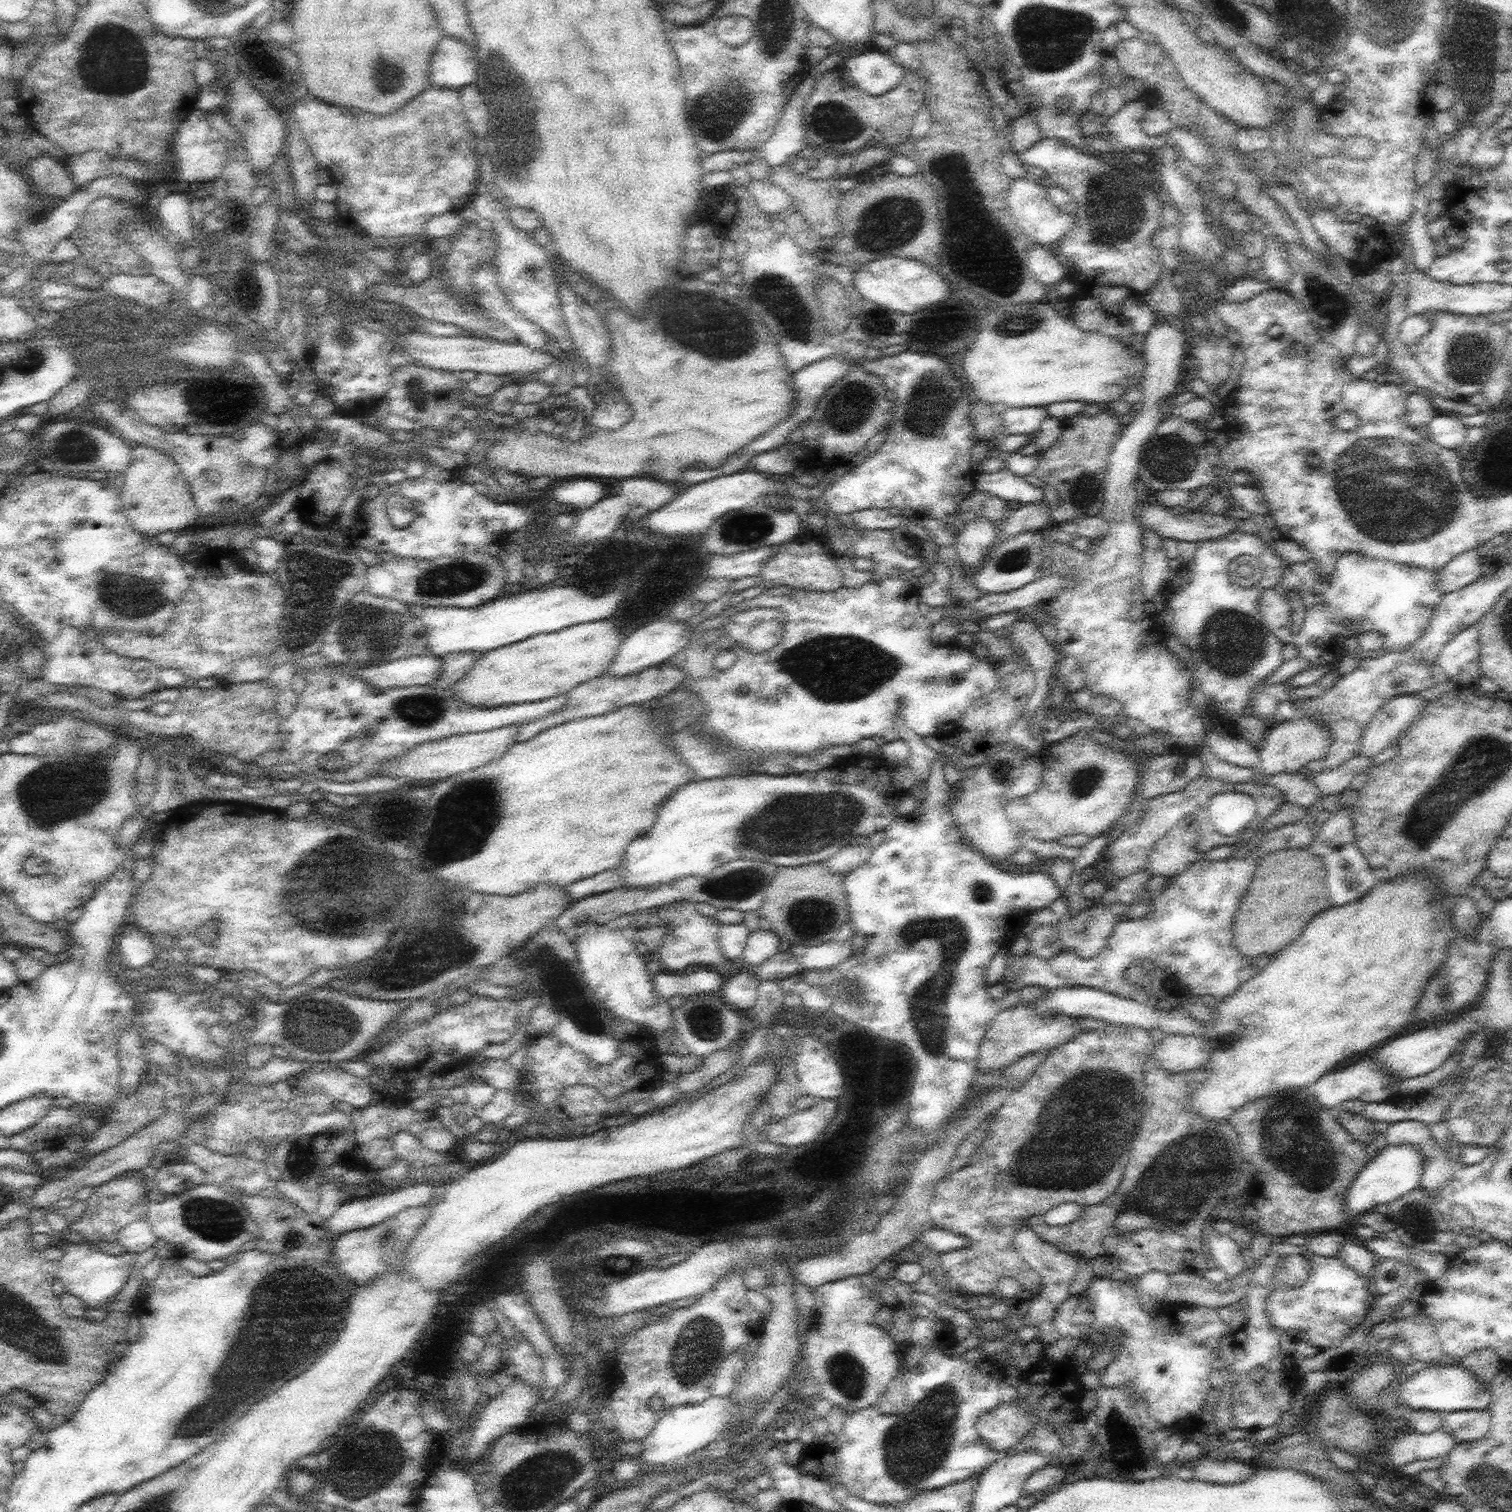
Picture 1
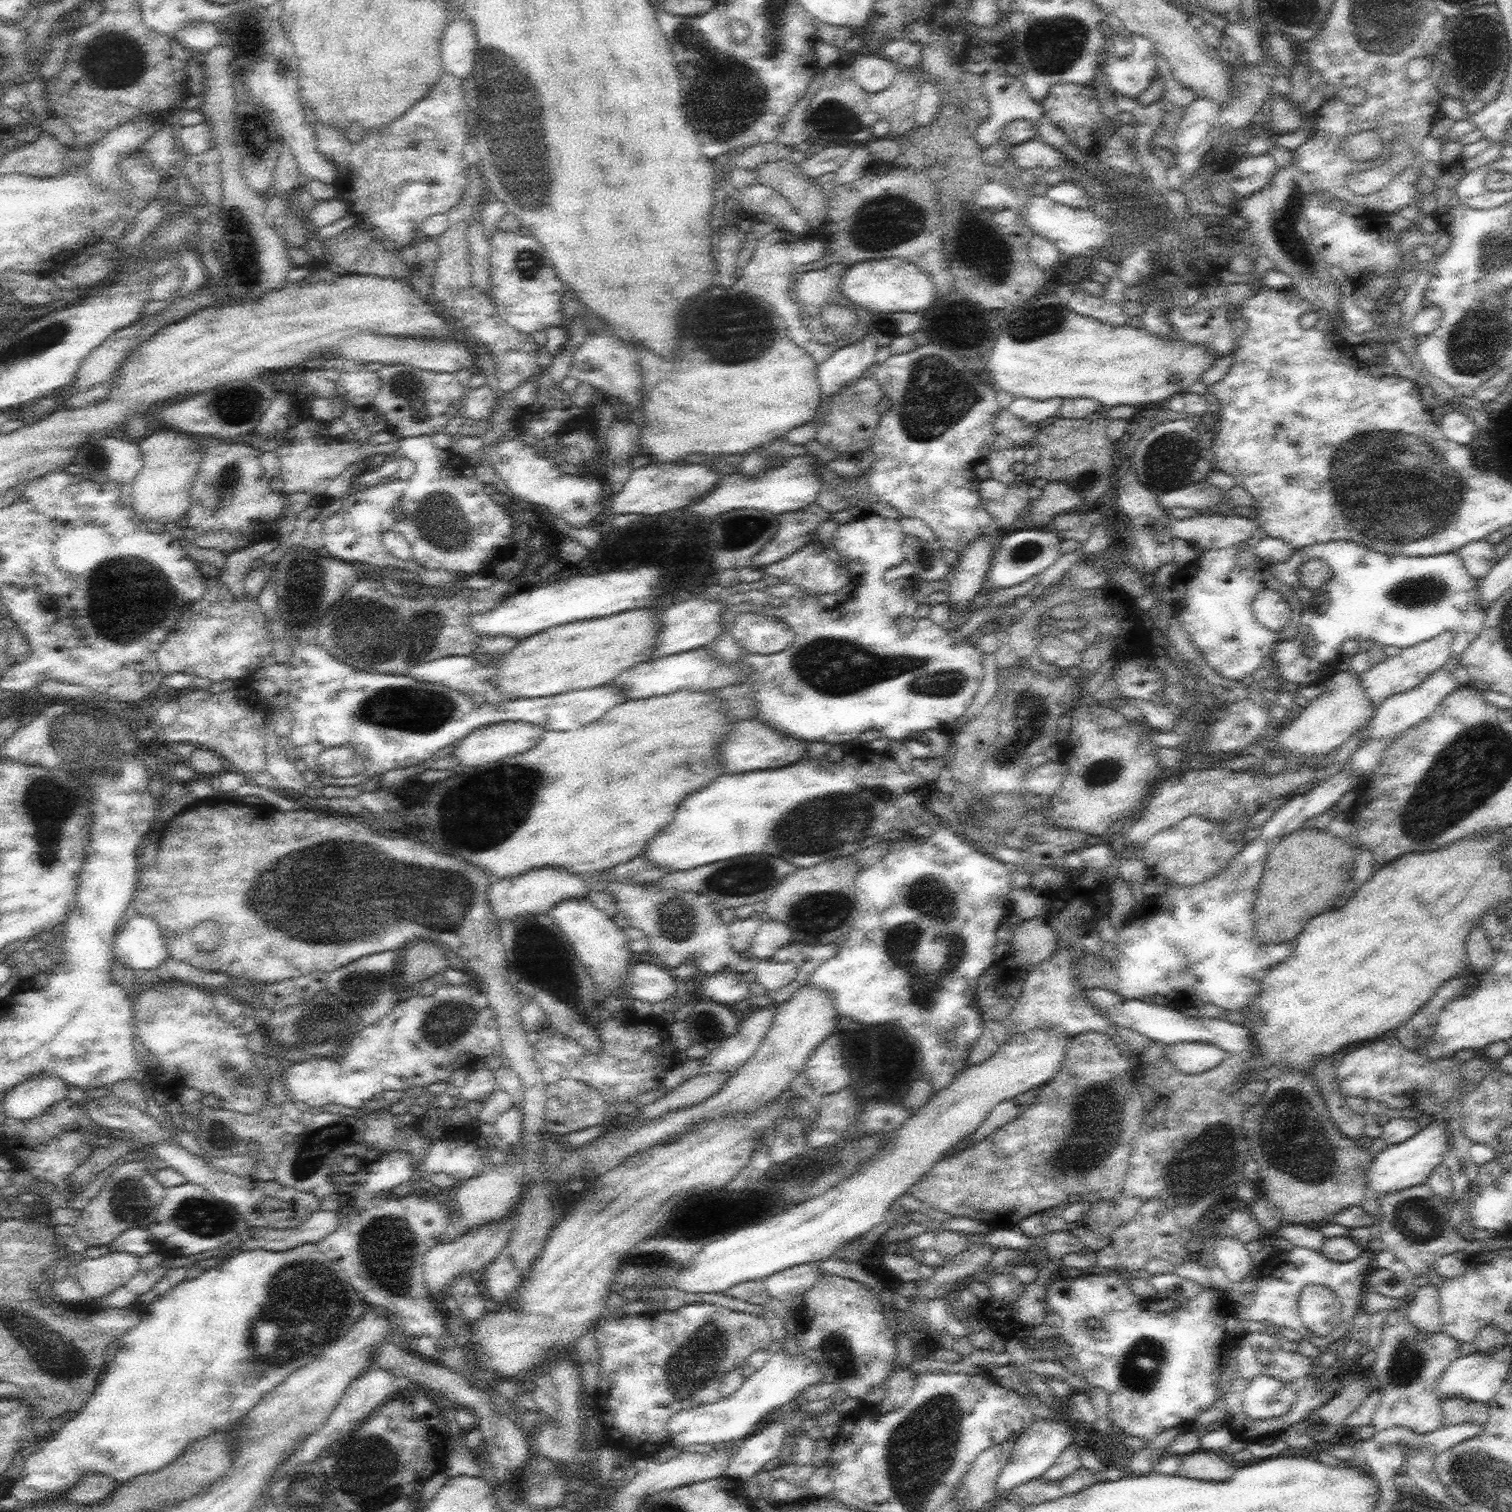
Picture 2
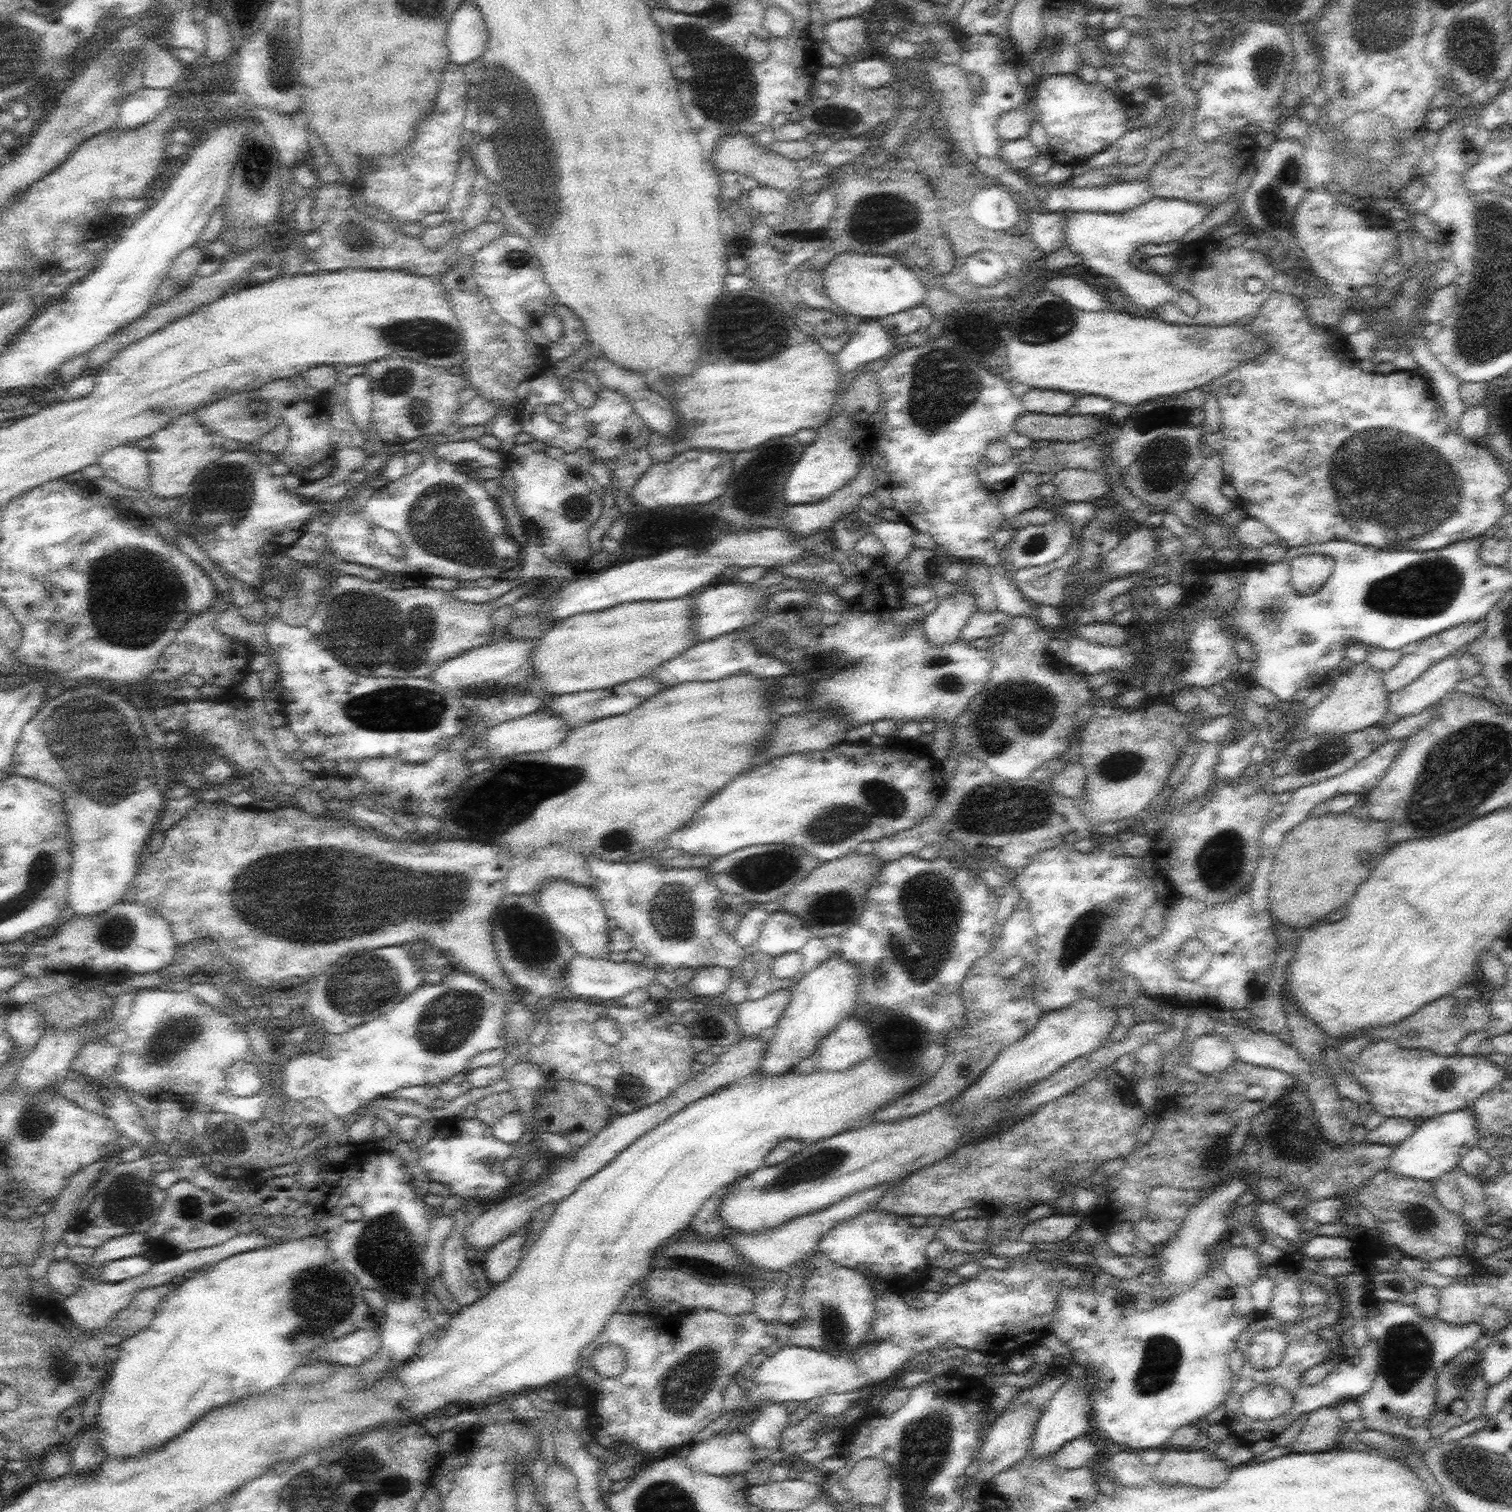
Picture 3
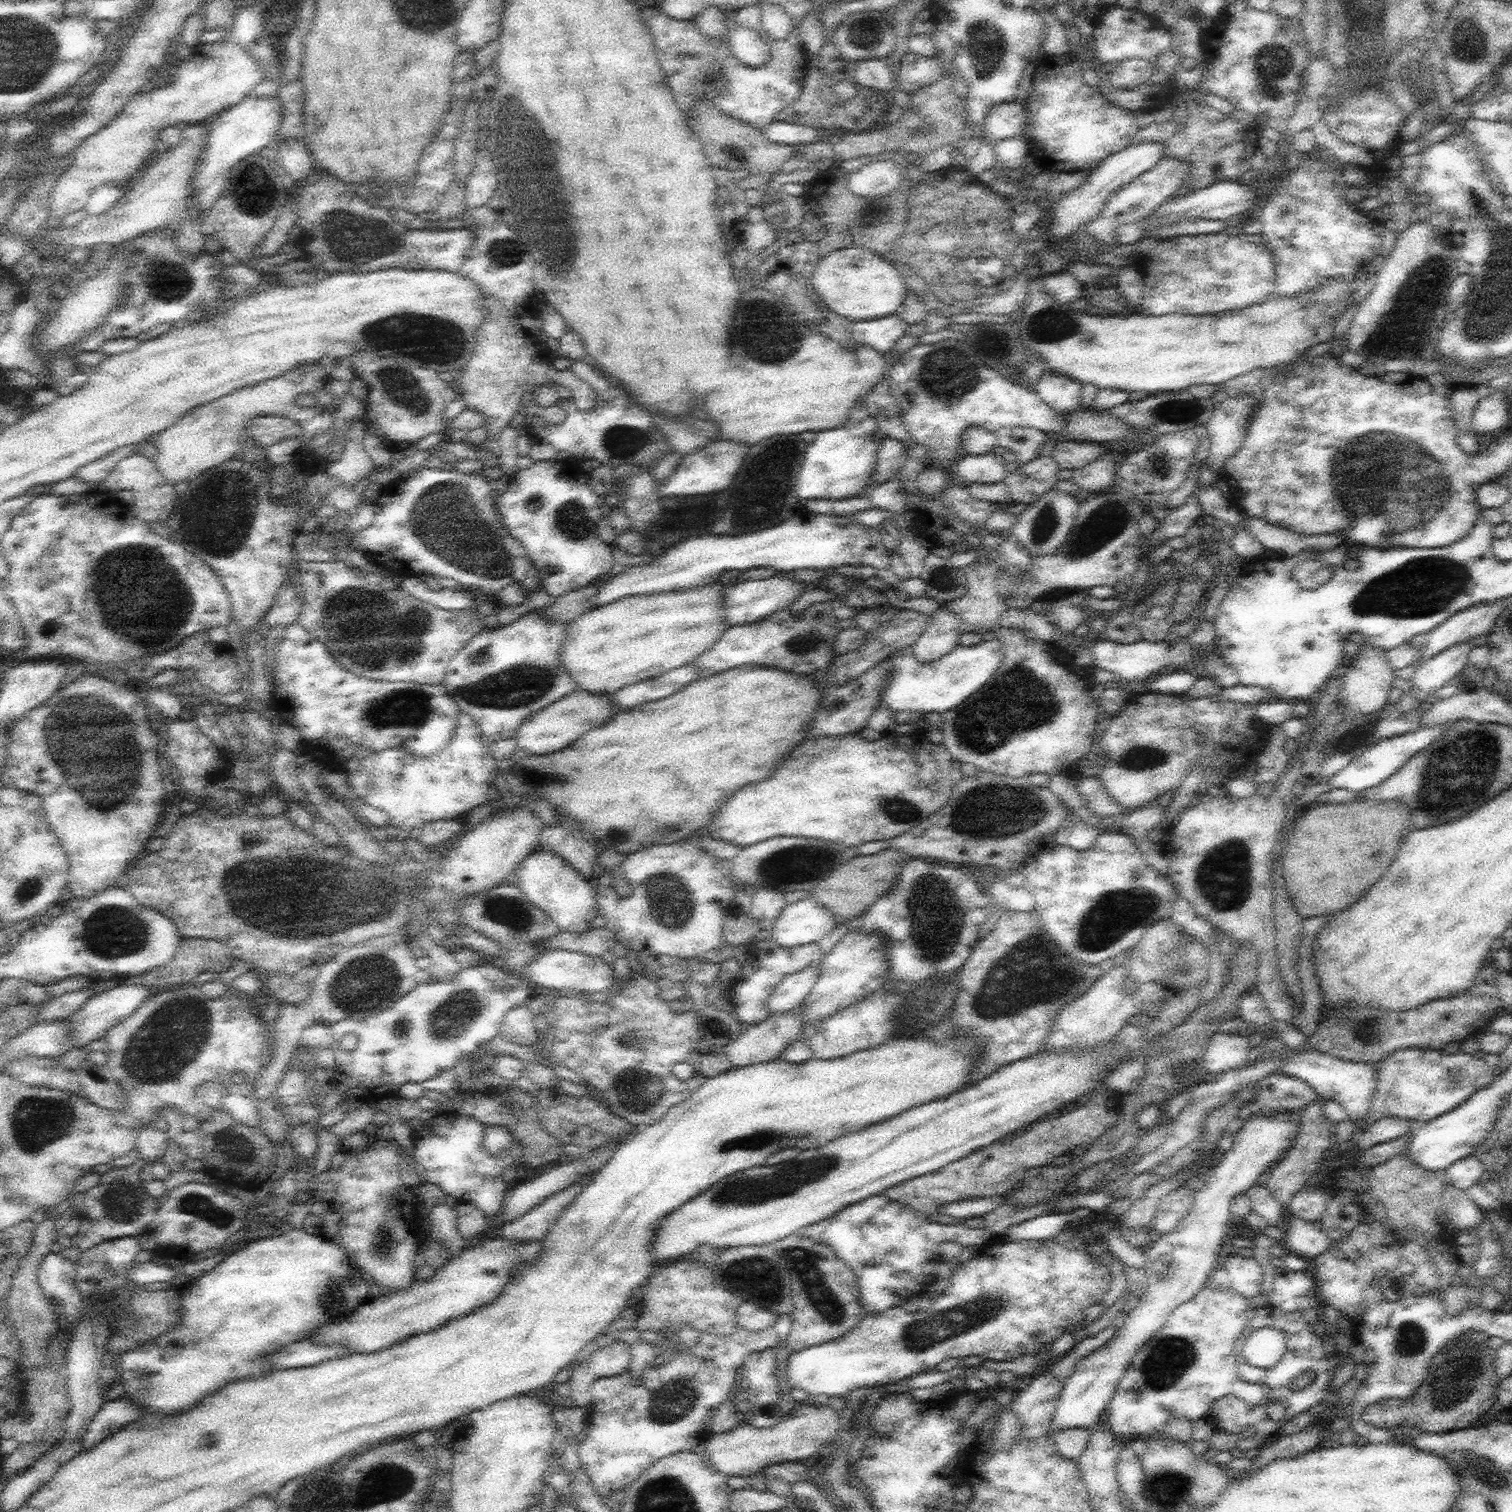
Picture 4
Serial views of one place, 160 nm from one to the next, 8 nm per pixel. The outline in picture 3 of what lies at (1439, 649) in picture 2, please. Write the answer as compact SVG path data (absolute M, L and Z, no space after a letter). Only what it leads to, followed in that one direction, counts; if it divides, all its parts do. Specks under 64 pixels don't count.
M1484 617L1476 622L1466 625L1456 625L1452 628L1446 629L1442 633L1436 633L1432 637L1425 638L1421 641L1418 650L1410 654L1406 653L1402 657L1402 660L1398 662L1392 670L1387 670L1386 672L1382 671L1388 692L1391 693L1400 690L1406 685L1416 682L1416 678L1418 678L1421 674L1424 674L1429 666L1434 666L1434 664L1440 662L1440 660L1442 660L1445 656L1450 656L1450 654L1454 654L1454 652L1457 652L1460 649L1463 650L1463 647L1467 644L1470 644L1477 638L1480 638L1482 634L1484 634L1486 627L1487 620L1486 617Z

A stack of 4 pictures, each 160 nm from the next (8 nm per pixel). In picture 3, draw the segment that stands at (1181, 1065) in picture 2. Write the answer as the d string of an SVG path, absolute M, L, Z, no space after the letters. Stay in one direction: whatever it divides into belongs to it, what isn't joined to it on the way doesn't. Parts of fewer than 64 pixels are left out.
M1206 1033L1192 1039L1186 1062L1206 1075L1223 1072L1239 1059L1234 1046L1221 1034Z

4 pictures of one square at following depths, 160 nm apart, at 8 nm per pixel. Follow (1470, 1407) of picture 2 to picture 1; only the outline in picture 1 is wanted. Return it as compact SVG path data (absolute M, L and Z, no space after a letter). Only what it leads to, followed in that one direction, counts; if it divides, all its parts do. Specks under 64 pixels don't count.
M1489 1409L1459 1410L1443 1415L1443 1427L1457 1438L1458 1445L1485 1437L1491 1427Z

